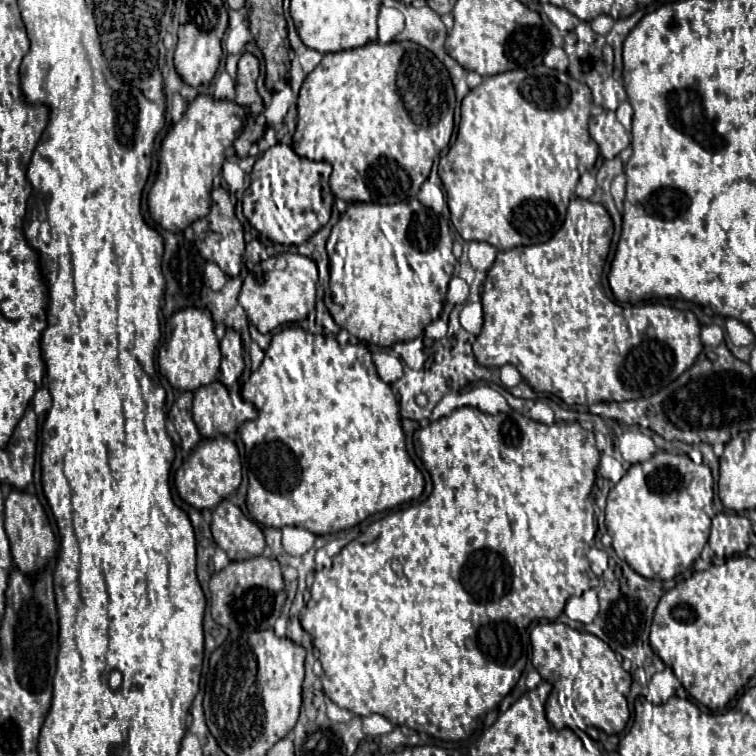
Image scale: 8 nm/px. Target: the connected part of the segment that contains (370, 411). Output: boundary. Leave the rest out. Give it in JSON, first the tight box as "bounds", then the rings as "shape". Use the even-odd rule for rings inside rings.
{"bounds":[241,328,423,534],"shape":[[[287,328],[273,336],[261,366],[255,372],[251,372],[249,380],[243,384],[241,396],[245,402],[251,402],[257,408],[257,418],[249,420],[241,426],[241,440],[245,444],[245,456],[249,458],[249,466],[251,466],[249,490],[247,490],[247,510],[259,524],[271,526],[271,528],[299,526],[299,528],[305,528],[315,534],[327,534],[327,532],[335,534],[335,532],[357,526],[371,514],[391,510],[399,504],[417,500],[417,496],[423,492],[423,474],[419,474],[419,470],[415,468],[413,460],[409,458],[409,454],[405,450],[405,436],[401,430],[397,398],[395,398],[391,386],[385,384],[377,376],[375,364],[373,364],[371,354],[365,344],[340,345],[333,336],[317,336],[317,334],[305,332],[301,328]]]}

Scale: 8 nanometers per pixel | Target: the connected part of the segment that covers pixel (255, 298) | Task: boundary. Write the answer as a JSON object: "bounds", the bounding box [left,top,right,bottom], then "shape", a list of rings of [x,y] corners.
{"bounds":[239,254,318,332],"shape":[[[277,254],[265,262],[259,262],[245,278],[239,304],[245,308],[251,324],[259,332],[271,332],[277,326],[293,324],[305,320],[308,314],[315,309],[316,285],[318,283],[318,270],[311,258],[301,254]]]}

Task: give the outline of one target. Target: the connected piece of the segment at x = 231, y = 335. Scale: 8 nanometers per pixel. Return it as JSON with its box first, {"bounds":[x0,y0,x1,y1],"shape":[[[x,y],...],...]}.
{"bounds":[219,330,243,388],"shape":[[[227,330],[221,340],[221,372],[219,380],[231,388],[231,384],[243,372],[243,344],[241,336],[235,330]]]}

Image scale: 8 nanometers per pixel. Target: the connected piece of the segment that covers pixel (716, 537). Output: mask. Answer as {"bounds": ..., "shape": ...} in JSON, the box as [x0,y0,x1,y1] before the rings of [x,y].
{"bounds":[708,512,752,558],"shape":[[[722,512],[712,519],[708,543],[718,557],[729,558],[746,551],[751,533],[752,525],[748,518]]]}

